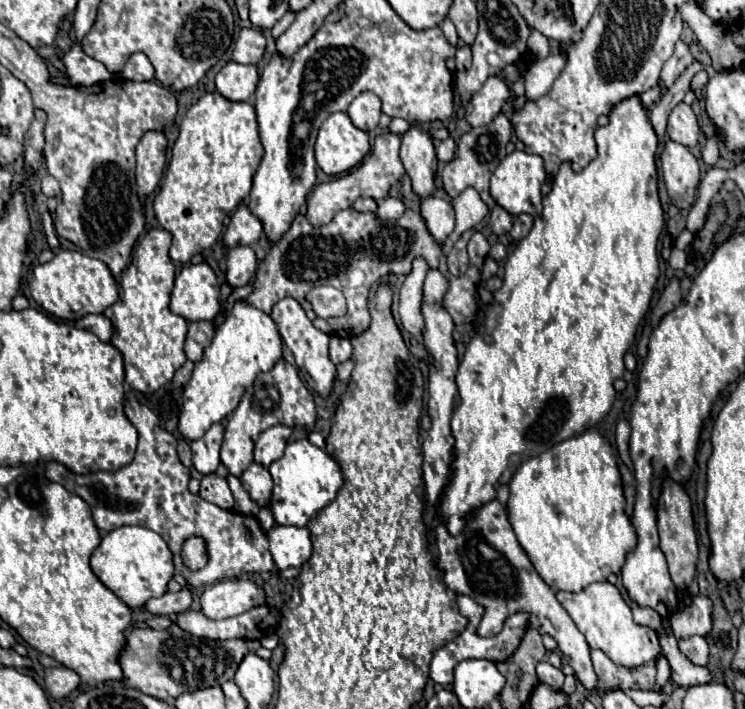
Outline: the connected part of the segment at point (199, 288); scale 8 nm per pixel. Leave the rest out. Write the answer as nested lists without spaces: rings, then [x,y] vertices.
[[[209,264],[183,266],[175,278],[171,294],[171,312],[183,316],[187,322],[213,320],[221,310],[219,306],[219,284]]]

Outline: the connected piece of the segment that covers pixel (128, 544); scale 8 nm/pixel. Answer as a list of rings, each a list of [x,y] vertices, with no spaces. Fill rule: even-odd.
[[[121,526],[111,530],[95,548],[91,570],[129,608],[141,608],[149,598],[163,596],[167,592],[167,582],[175,574],[173,556],[165,540],[145,526]]]

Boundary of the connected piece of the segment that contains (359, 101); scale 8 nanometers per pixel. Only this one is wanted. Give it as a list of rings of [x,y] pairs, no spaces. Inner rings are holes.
[[[363,92],[359,94],[351,104],[349,104],[349,110],[347,110],[351,122],[365,130],[365,132],[371,132],[377,128],[379,124],[379,116],[381,116],[381,100],[373,94],[373,92]]]

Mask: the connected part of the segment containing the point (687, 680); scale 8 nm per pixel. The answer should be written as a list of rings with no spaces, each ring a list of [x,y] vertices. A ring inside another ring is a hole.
[[[663,630],[659,632],[659,640],[661,640],[661,648],[663,654],[671,666],[671,680],[677,686],[689,688],[695,684],[707,684],[713,680],[713,674],[705,668],[705,666],[695,666],[693,662],[687,660],[687,656],[683,656],[683,652],[677,646],[677,640],[673,634],[665,634]]]

